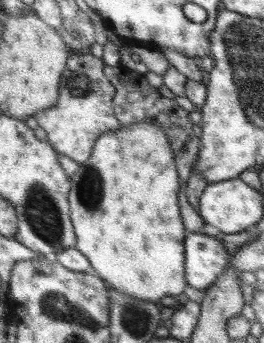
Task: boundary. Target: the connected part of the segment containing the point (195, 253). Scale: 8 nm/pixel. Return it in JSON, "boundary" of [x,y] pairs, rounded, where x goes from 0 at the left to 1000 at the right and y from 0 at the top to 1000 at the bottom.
{"boundary":[[[739,679],[708,682],[701,685],[697,726],[701,816],[723,840],[788,843],[807,834],[830,799],[871,781],[864,767],[871,764],[875,741],[860,735],[860,723],[814,688],[769,688],[769,682]]]}

